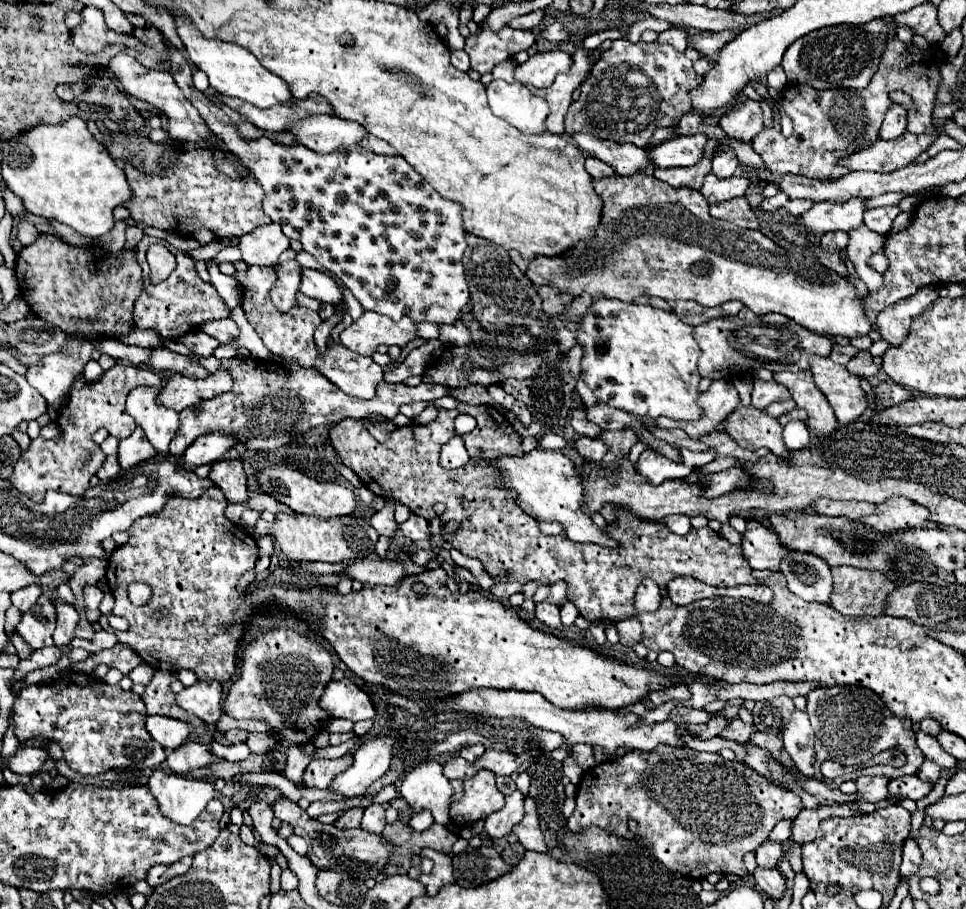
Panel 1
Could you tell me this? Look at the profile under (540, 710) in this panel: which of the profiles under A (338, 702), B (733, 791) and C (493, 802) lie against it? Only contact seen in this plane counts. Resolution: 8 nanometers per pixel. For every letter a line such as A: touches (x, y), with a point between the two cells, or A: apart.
A: apart
B: touches (656, 748)
C: apart

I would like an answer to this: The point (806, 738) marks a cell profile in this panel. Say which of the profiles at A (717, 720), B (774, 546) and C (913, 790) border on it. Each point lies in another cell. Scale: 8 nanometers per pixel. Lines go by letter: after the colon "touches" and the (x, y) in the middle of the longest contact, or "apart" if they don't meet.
A: apart
B: apart
C: apart

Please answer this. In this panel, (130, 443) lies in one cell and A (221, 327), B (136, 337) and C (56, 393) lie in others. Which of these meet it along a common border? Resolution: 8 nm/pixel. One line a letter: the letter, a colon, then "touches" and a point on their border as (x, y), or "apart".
A: apart
B: apart
C: apart

